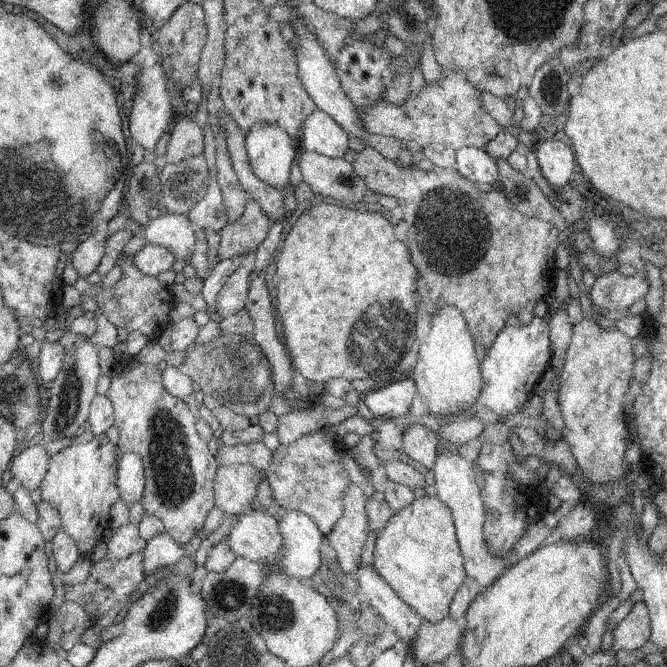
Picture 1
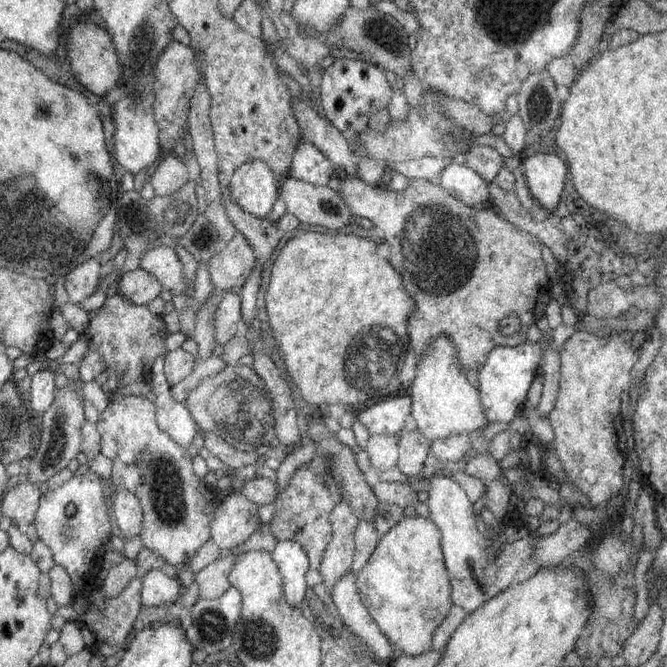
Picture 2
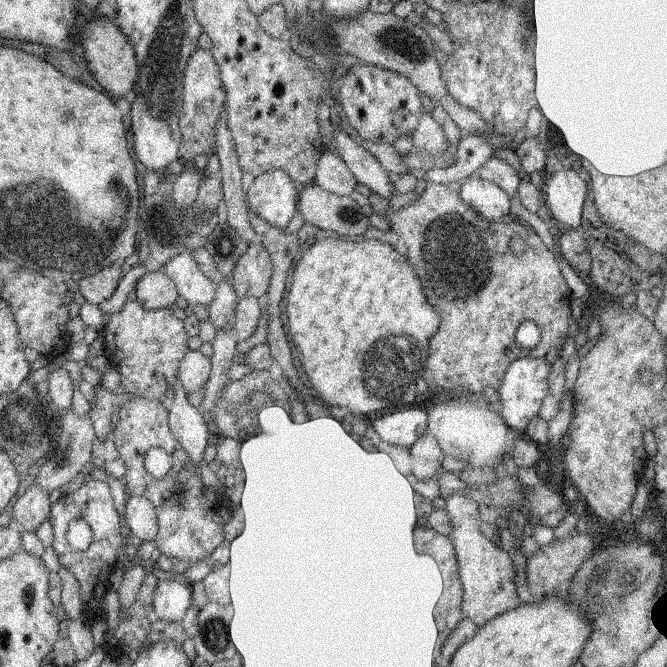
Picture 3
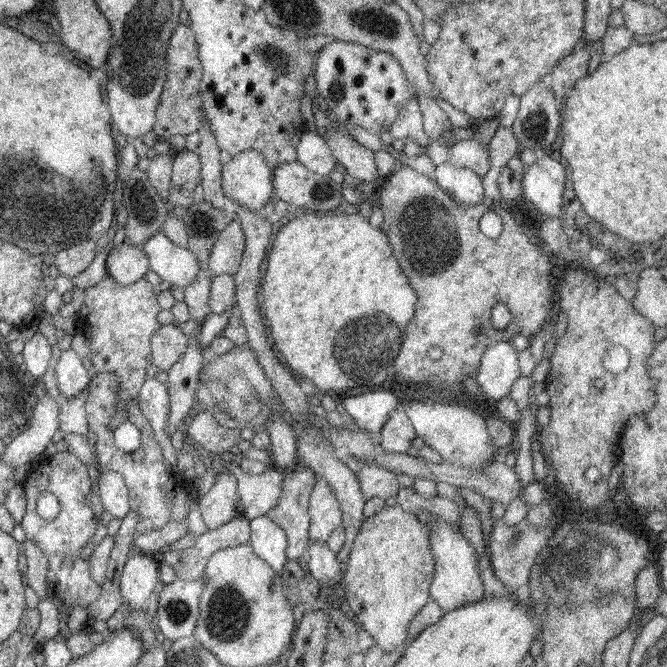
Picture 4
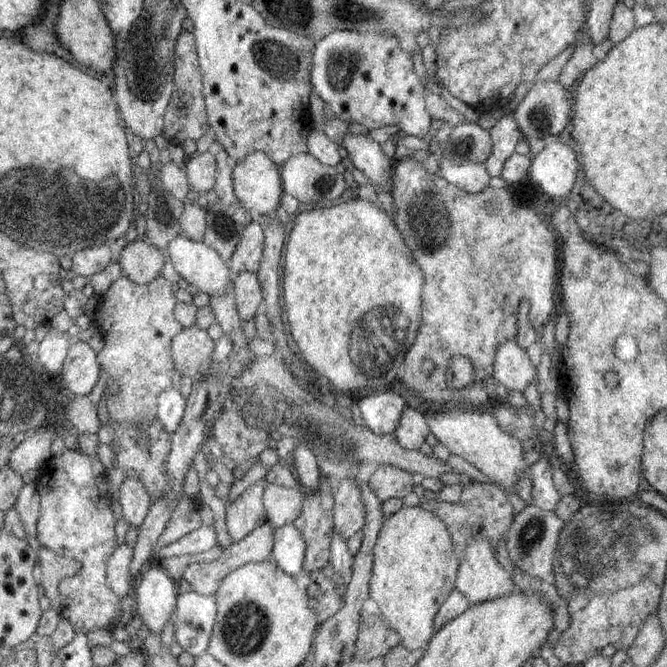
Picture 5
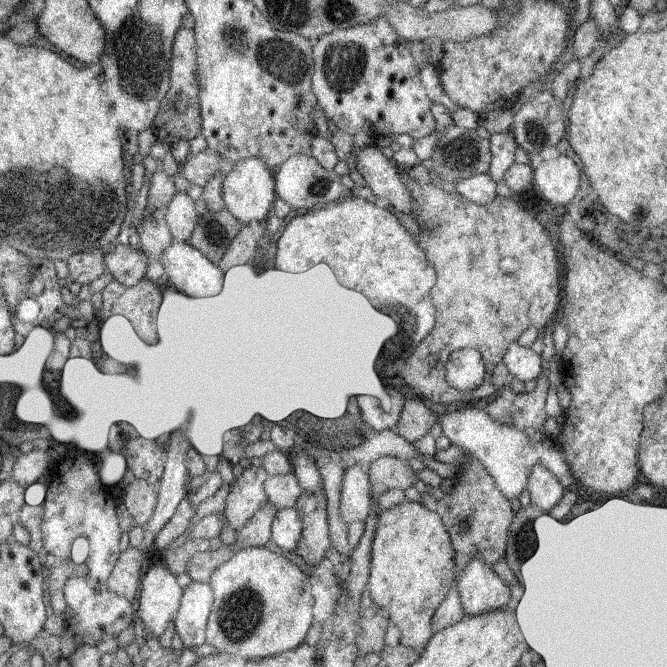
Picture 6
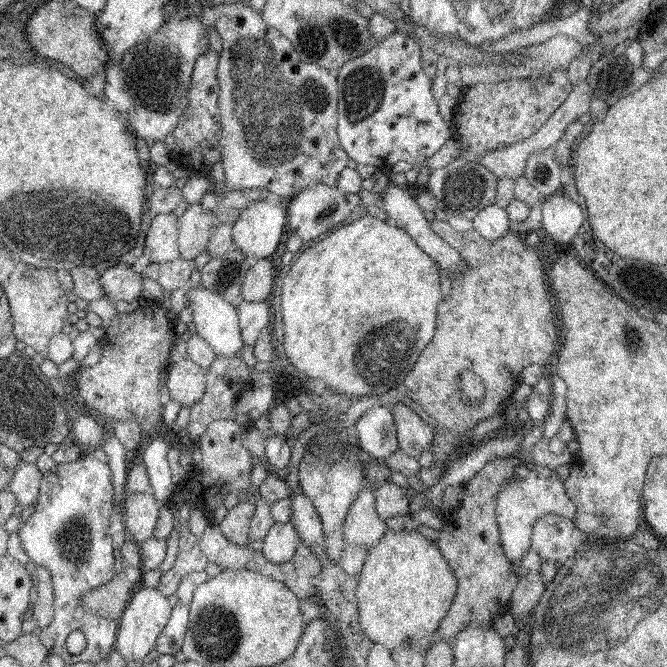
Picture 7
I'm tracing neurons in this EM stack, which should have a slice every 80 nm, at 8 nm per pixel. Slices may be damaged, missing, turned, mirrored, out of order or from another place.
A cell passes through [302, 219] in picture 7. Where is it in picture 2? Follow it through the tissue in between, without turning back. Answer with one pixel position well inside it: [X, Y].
[319, 206]

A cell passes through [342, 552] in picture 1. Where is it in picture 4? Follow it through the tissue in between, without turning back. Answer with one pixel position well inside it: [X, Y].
[325, 516]

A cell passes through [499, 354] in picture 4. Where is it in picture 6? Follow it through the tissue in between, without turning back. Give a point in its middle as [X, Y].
[523, 363]

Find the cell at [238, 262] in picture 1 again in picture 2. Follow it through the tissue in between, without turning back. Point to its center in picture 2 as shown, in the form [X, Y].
[206, 337]

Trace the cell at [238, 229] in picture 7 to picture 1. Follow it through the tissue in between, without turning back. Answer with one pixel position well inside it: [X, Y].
[271, 152]

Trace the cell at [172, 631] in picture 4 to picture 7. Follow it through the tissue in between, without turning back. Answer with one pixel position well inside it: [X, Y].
[171, 639]

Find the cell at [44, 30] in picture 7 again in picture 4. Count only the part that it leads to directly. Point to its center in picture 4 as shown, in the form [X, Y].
[85, 30]

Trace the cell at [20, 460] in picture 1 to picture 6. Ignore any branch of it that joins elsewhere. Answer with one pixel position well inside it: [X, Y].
[7, 500]

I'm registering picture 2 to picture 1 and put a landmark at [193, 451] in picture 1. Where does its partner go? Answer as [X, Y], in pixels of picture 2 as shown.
[193, 488]

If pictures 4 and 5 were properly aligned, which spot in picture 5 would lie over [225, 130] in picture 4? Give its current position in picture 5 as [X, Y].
[233, 129]

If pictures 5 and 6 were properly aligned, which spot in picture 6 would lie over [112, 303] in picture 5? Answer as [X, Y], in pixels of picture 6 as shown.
[107, 308]

